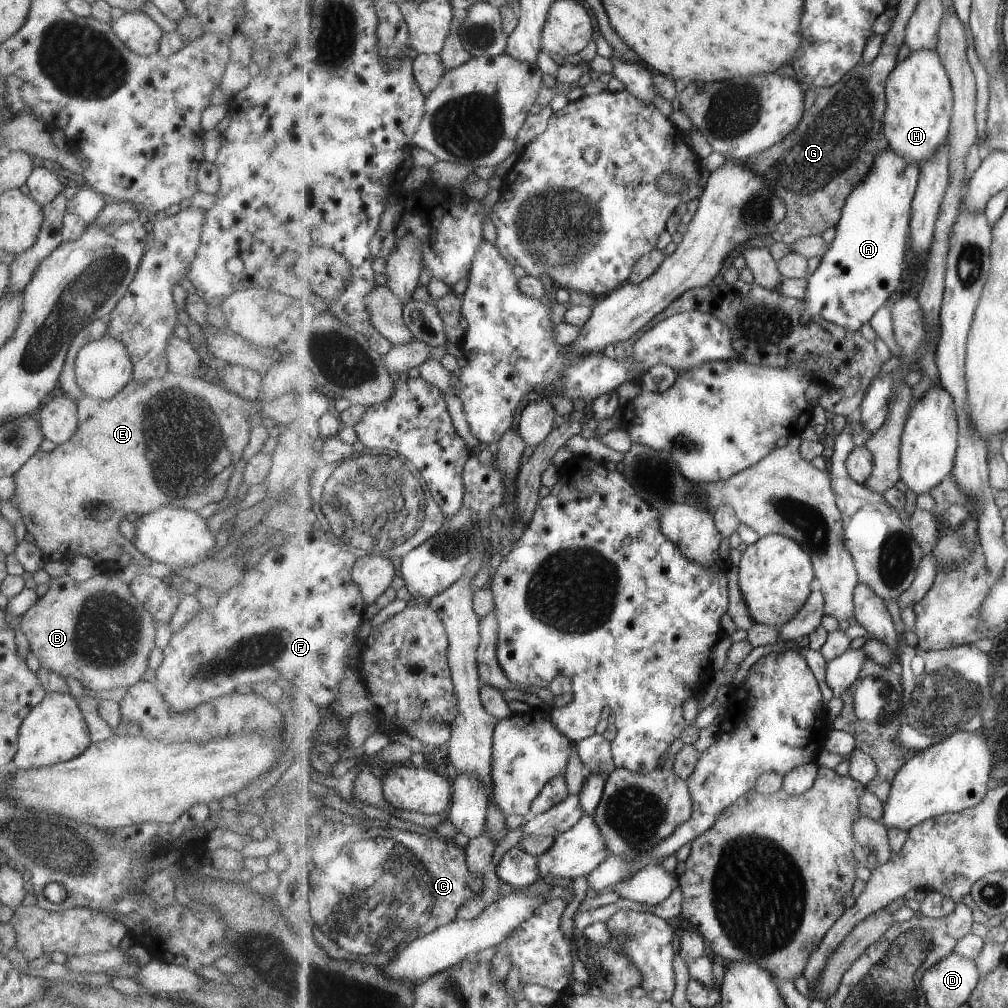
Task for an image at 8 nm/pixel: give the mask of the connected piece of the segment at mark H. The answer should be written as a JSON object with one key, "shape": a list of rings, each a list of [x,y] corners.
{"shape":[[[919,49],[911,52],[898,62],[888,78],[888,107],[885,115],[885,134],[890,147],[910,161],[917,161],[920,166],[924,160],[932,157],[937,150],[948,142],[950,126],[954,116],[954,86],[938,49]]]}

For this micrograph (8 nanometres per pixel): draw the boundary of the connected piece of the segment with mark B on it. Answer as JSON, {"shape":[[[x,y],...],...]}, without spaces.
{"shape":[[[105,573],[96,574],[94,577],[84,580],[82,583],[75,582],[69,575],[61,575],[57,578],[50,578],[48,580],[47,590],[41,597],[37,597],[35,604],[30,606],[20,616],[20,629],[22,630],[28,642],[28,648],[36,656],[40,666],[45,667],[55,674],[59,674],[62,678],[69,675],[79,681],[83,687],[90,688],[95,692],[100,690],[109,690],[110,688],[117,688],[123,686],[127,688],[135,684],[145,671],[148,671],[147,656],[151,649],[155,647],[153,643],[153,636],[155,636],[155,622],[153,617],[143,608],[142,604],[131,594],[128,584],[124,583],[116,575],[109,575]]]}

